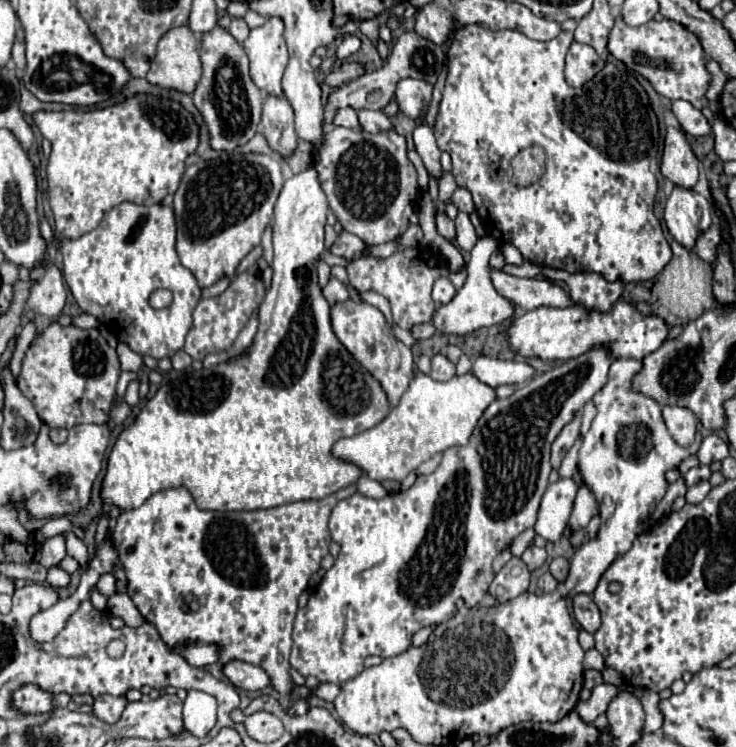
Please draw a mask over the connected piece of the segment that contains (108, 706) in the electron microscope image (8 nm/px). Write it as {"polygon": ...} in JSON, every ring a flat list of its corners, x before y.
{"polygon":[[104,694,104,696,98,696,98,698,94,700,94,704,92,704,92,714,94,714,96,718,108,722,108,724,114,724,114,722,118,722,118,718,122,716,122,710,126,708,126,704,128,704,128,702,126,702,124,696,114,698,114,696]]}

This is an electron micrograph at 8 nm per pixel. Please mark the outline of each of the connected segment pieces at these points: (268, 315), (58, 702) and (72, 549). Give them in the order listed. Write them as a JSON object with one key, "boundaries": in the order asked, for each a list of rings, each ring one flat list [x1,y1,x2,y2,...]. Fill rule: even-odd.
{"boundaries":[[[310,168,284,182,272,224,274,276,258,306,258,332,248,352,214,368,186,370,184,376,158,388,134,422,116,438,102,480,102,502,132,510,160,490,184,486,200,510,258,510,298,500,320,500,362,476,354,464,334,458,330,448,338,438,374,428,386,418,390,406,382,386,342,346,332,330,330,304,322,296,314,264,324,250,326,214,328,202,316,170]],[[30,684,30,686,22,686,14,694,12,704,24,714,48,714,56,708,64,708,71,700,70,694,48,694,38,686]],[[62,532,64,540,66,540,66,552,68,556,72,556,74,560,78,560,80,566,88,566,88,552,86,552,86,546,84,542,74,534,74,532]]]}

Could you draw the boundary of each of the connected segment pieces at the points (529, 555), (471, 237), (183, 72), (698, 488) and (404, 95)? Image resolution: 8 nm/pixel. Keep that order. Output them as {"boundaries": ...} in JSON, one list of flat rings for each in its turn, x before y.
{"boundaries":[[[532,542,532,544,524,550,522,560,528,564,530,570,536,570,536,568,540,568,540,566,546,562,546,550,544,550,544,548,538,548,538,546]],[[458,212,454,224,456,226,455,240,458,242,458,246,460,246,462,250,472,250,472,246,474,246,476,240,478,240,478,236,476,236,476,230,474,230,474,226,472,226,468,214]],[[180,26,180,28,172,28,170,32,166,32,160,42,158,42,158,52,154,62,150,64,150,70,146,74,146,80,150,84,156,84,160,88,168,88,168,90,178,90,184,94,192,94,194,86,200,80,202,74,202,64,200,64,200,56,198,56,198,38,190,32,188,26]],[[698,482,698,484,690,486,688,492,686,492,686,502,690,502,690,504,702,502,706,498,706,494,710,492,710,488,712,488,710,482]],[[404,78,402,82,398,82,396,100,406,116,416,120,428,108,430,98,432,98,432,86,428,82,414,78]]]}

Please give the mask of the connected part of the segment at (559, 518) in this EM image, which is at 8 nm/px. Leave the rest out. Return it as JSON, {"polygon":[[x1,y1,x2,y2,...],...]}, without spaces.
{"polygon":[[560,478,558,482,548,486,534,524,536,534,540,534,548,542,556,542,562,536,574,506,576,490,578,486,572,478]]}

